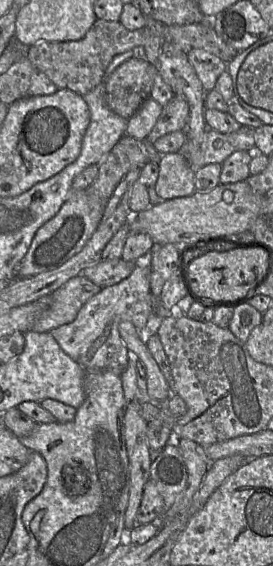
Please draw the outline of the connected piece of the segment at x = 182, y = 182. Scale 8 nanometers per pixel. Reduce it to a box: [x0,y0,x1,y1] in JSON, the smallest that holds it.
[154,153,195,200]

